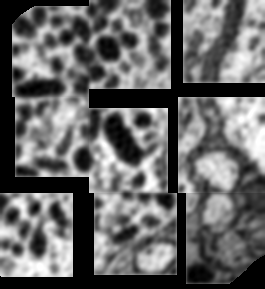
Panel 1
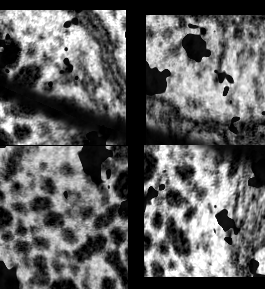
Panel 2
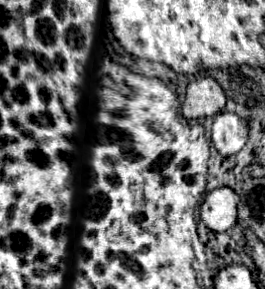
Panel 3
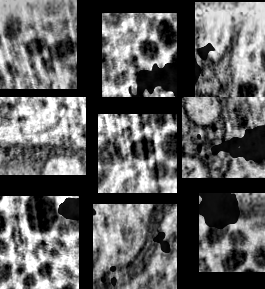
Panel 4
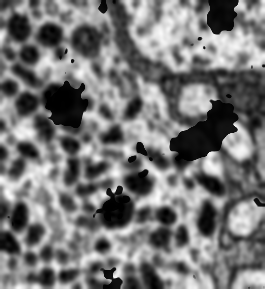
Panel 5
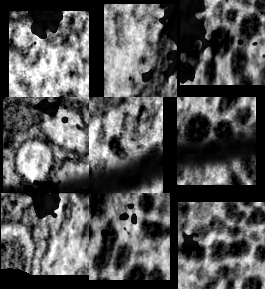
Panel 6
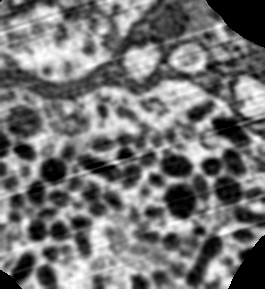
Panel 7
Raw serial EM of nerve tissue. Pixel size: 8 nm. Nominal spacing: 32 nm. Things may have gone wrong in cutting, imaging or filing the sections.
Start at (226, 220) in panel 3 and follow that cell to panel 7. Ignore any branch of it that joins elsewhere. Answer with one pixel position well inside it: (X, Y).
(253, 96)

